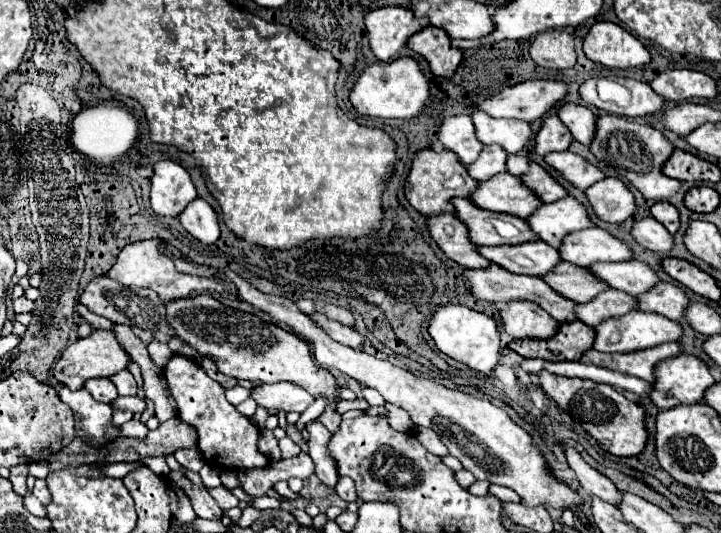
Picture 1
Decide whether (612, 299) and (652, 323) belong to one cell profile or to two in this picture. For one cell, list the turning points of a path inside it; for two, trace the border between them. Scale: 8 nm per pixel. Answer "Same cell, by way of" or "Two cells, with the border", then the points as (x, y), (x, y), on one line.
Two cells, with the border (595, 329), (597, 326), (600, 326), (603, 322), (609, 320), (609, 318), (620, 318), (621, 316), (628, 314), (629, 312), (638, 311)

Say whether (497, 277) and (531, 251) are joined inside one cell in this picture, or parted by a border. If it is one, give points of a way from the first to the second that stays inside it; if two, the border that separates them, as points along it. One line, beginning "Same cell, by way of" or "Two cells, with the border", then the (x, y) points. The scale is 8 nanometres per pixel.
Two cells, with the border (494, 264), (497, 264), (497, 266), (505, 267), (505, 270), (510, 270), (515, 274), (538, 276), (544, 278)

